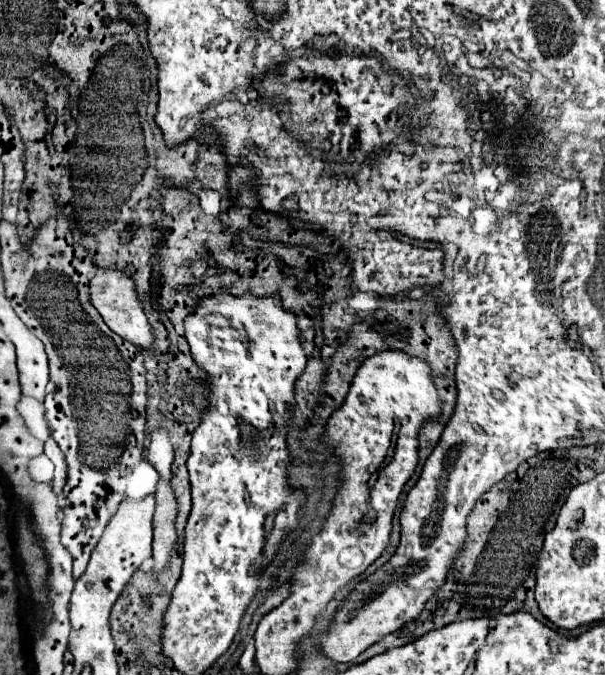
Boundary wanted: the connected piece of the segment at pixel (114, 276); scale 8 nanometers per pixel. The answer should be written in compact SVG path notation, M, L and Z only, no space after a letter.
M111 269L97 271L89 283L89 293L91 293L93 307L101 313L103 321L111 327L111 331L115 331L117 335L121 335L123 339L127 339L139 347L149 347L153 343L151 327L143 313L141 301L137 299L135 285L123 271L111 271Z

